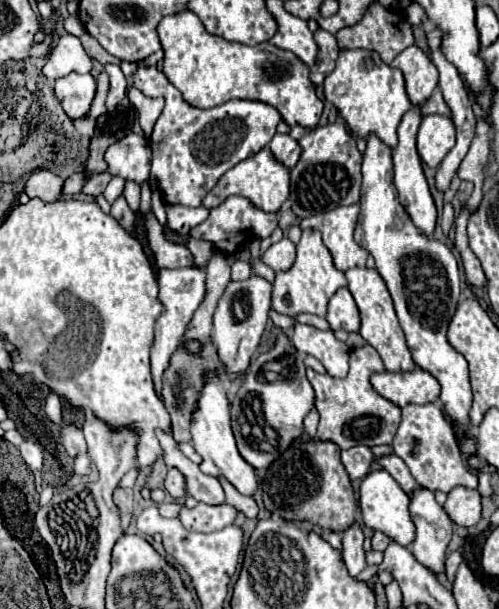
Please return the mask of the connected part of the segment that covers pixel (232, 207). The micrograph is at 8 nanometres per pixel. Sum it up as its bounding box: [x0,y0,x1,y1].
[191,197,277,253]

